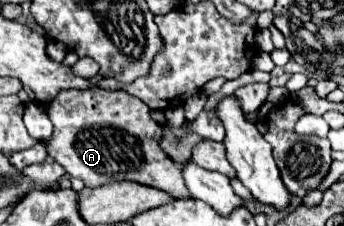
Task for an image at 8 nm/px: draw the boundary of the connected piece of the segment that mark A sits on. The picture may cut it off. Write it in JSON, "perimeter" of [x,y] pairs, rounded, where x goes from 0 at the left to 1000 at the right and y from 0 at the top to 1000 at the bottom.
{"perimeter":[[[262,350],[262,394],[174,403],[137,478],[137,504],[157,558],[151,606],[134,624],[140,686],[157,712],[169,712],[203,783],[238,792],[250,810],[250,827],[291,827],[291,819],[314,819],[326,801],[366,792],[366,801],[395,801],[413,819],[471,836],[512,881],[552,872],[552,854],[529,801],[523,739],[494,695],[483,695],[483,677],[465,650],[471,553],[436,518],[436,482],[401,429],[390,429],[355,394],[337,394],[337,403],[297,394],[273,350]]]}

